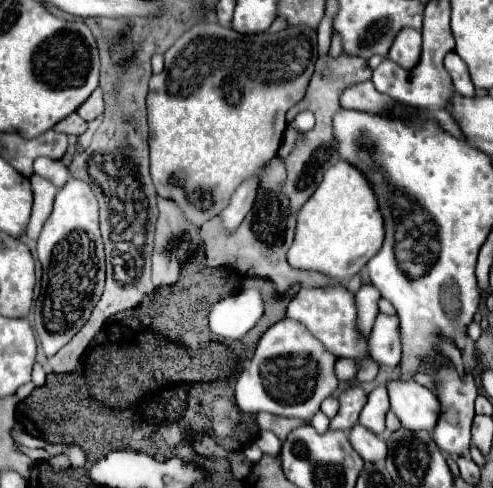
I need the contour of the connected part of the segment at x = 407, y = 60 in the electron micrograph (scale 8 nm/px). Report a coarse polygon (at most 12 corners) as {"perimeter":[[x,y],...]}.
{"perimeter":[[420,32],[396,36],[388,58],[406,70],[422,54]]}

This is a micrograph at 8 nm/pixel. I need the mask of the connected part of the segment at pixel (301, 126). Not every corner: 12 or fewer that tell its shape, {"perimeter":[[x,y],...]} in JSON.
{"perimeter":[[300,112],[290,126],[296,130],[312,130],[314,114]]}

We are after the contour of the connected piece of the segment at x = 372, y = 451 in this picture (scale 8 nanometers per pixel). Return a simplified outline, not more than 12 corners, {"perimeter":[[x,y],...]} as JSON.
{"perimeter":[[356,424],[348,432],[362,460],[382,460],[386,444],[380,436]]}

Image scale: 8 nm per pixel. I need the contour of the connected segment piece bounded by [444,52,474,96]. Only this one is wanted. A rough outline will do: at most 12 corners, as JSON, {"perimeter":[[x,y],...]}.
{"perimeter":[[446,54],[444,68],[456,92],[474,96],[468,68],[456,56]]}

